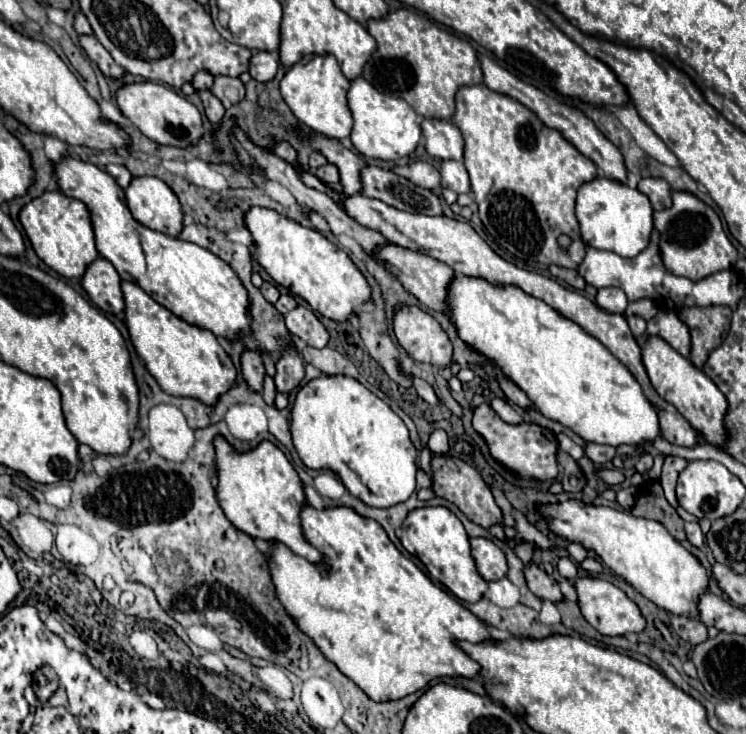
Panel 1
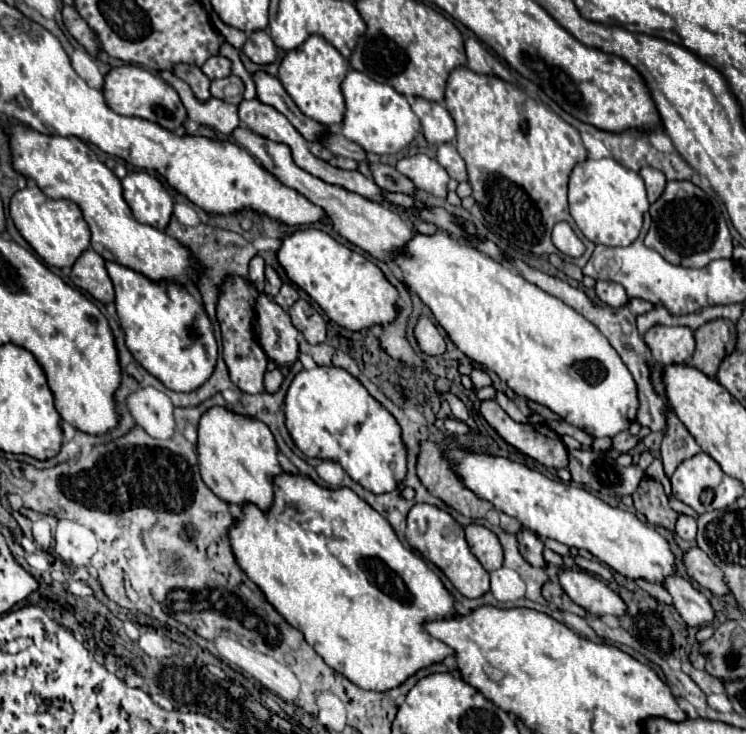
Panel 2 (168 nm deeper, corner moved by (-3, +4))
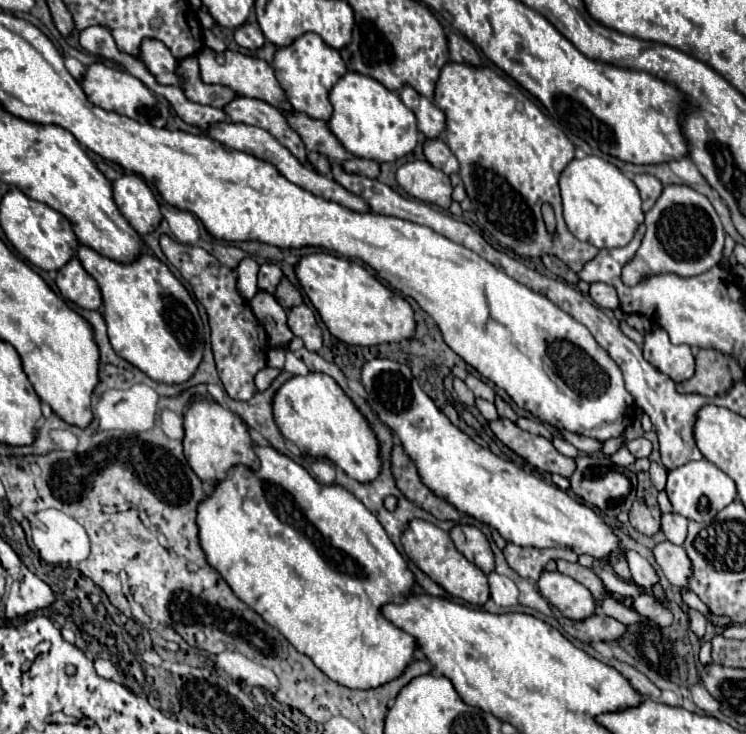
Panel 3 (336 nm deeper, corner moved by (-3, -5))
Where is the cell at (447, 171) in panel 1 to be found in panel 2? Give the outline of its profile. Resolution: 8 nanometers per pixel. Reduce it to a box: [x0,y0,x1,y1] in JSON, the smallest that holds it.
[436,142,466,182]

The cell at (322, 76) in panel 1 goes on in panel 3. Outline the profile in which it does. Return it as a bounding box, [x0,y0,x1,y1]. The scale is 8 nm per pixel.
[274,33,346,121]

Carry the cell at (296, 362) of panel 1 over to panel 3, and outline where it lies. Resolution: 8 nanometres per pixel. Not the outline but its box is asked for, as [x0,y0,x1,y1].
[250,291,294,347]

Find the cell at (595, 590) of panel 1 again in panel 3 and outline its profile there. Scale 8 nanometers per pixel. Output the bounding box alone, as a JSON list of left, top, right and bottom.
[538,571,598,621]

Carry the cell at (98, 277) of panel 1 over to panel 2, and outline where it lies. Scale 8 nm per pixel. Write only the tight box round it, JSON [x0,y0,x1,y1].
[70,248,114,304]

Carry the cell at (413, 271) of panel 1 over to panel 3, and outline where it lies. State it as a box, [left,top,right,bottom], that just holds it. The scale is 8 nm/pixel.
[208,121,370,213]

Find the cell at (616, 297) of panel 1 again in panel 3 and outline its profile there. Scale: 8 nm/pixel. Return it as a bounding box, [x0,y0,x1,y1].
[590,283,618,309]

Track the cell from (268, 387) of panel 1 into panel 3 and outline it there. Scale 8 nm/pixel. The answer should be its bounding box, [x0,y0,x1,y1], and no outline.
[268,349,286,369]

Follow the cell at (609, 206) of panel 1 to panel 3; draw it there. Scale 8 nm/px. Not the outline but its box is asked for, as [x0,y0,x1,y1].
[560,155,644,249]

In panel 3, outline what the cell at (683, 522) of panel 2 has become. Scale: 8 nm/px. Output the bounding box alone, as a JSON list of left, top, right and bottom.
[662,513,688,545]

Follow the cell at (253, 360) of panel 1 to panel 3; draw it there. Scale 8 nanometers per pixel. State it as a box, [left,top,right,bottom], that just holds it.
[160,235,268,401]

